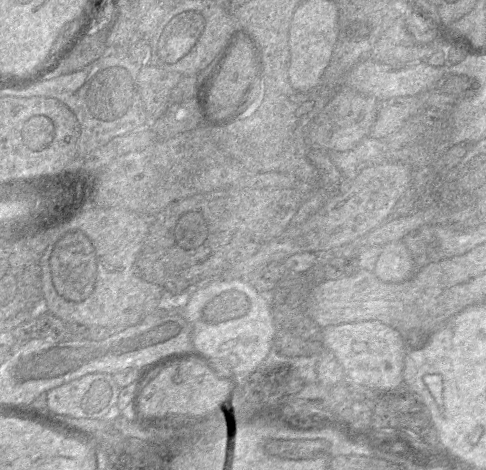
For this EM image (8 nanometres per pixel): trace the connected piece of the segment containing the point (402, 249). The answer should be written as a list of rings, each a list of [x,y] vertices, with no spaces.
[[[395,241],[383,246],[373,272],[383,282],[401,283],[416,271],[414,259],[404,242]]]

